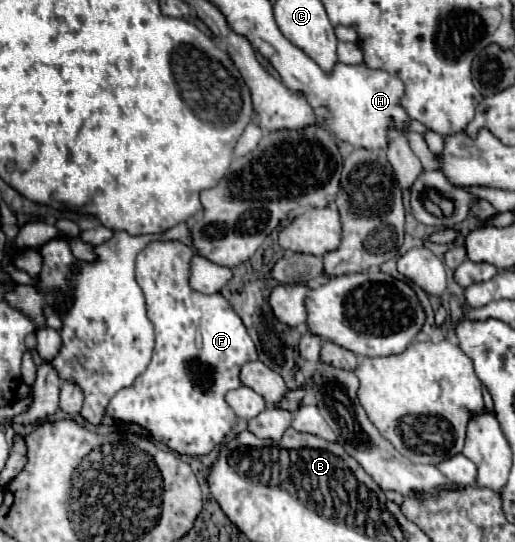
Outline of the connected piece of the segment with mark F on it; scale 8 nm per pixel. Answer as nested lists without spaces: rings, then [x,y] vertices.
[[[177,240],[171,242],[151,242],[137,256],[137,282],[143,288],[147,300],[147,316],[153,316],[155,326],[155,348],[153,358],[143,374],[139,374],[133,386],[119,390],[109,402],[105,414],[107,420],[123,420],[145,426],[155,442],[165,444],[167,448],[187,454],[187,456],[205,456],[217,448],[225,436],[237,424],[237,416],[231,406],[225,402],[225,394],[241,386],[241,366],[257,360],[257,348],[249,338],[245,324],[233,310],[231,302],[223,294],[201,294],[191,288],[191,258],[195,256],[193,248]]]

